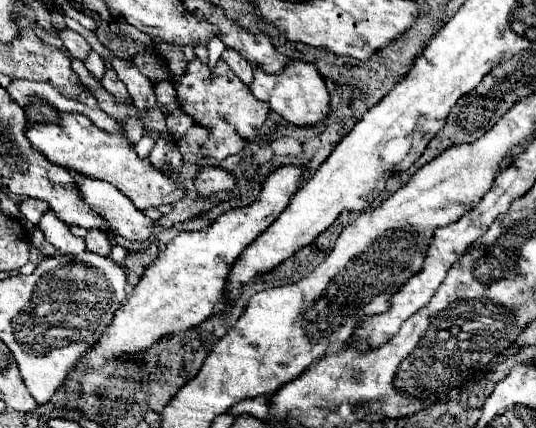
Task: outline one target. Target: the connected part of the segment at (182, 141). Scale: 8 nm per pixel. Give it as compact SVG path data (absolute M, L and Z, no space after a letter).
M194 124L182 138L178 138L178 150L184 158L184 162L190 162L190 164L200 164L202 162L202 146L208 138L208 128L206 126L198 126Z

